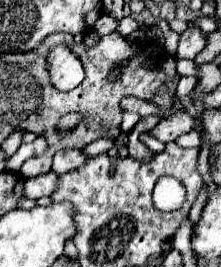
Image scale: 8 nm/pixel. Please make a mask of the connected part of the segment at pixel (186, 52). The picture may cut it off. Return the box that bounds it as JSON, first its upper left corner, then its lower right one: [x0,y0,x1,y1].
[175,29,205,59]

